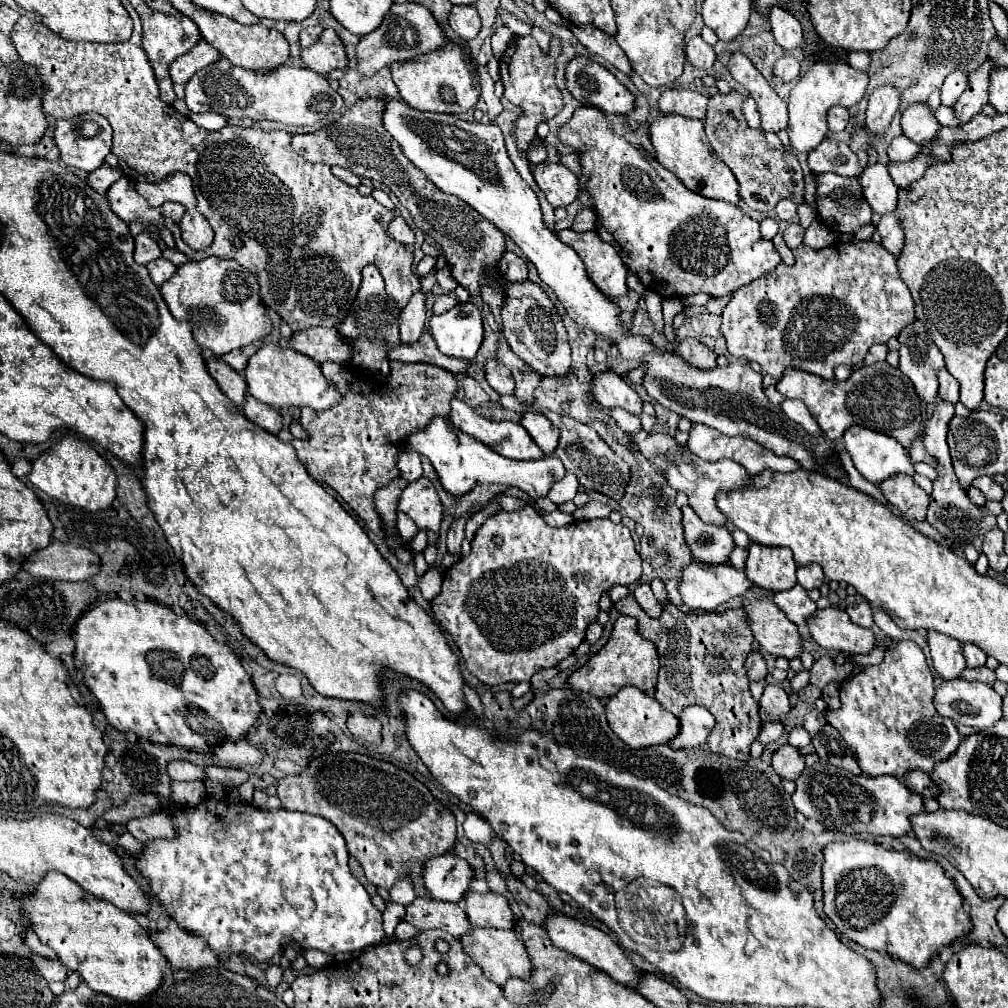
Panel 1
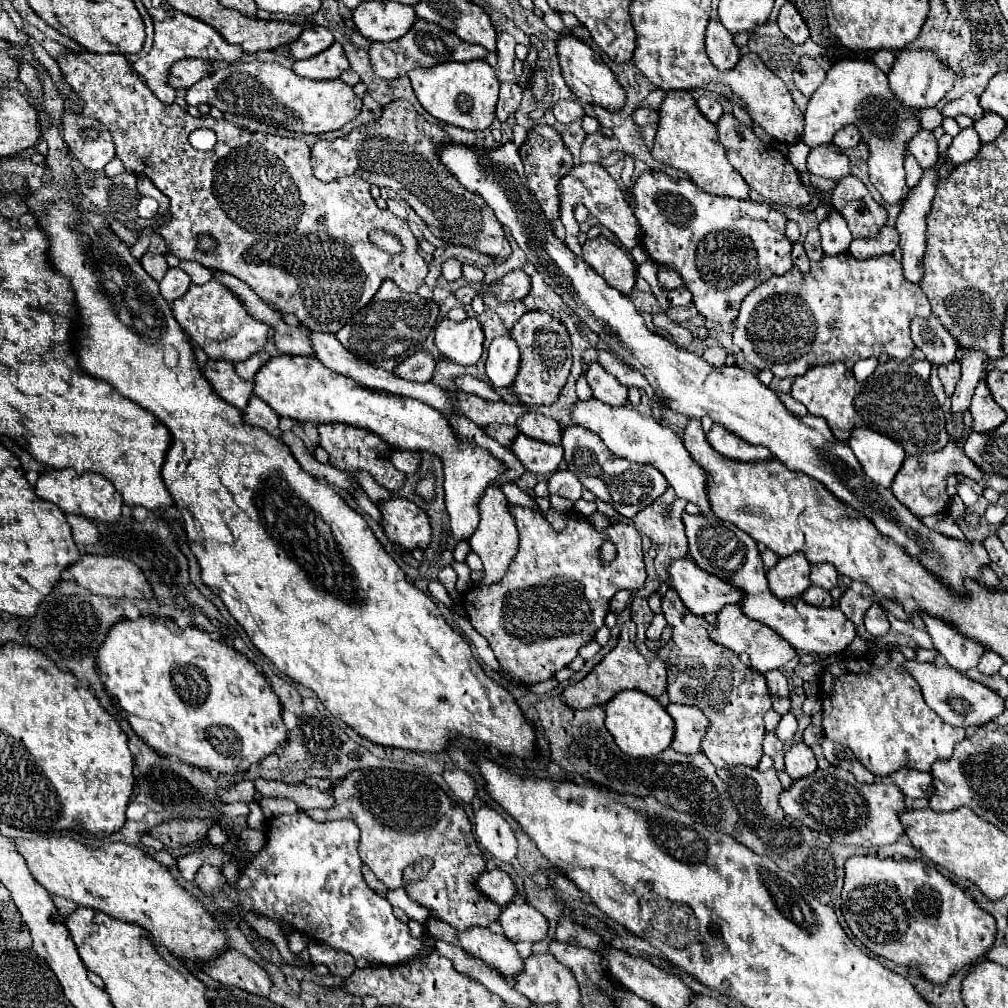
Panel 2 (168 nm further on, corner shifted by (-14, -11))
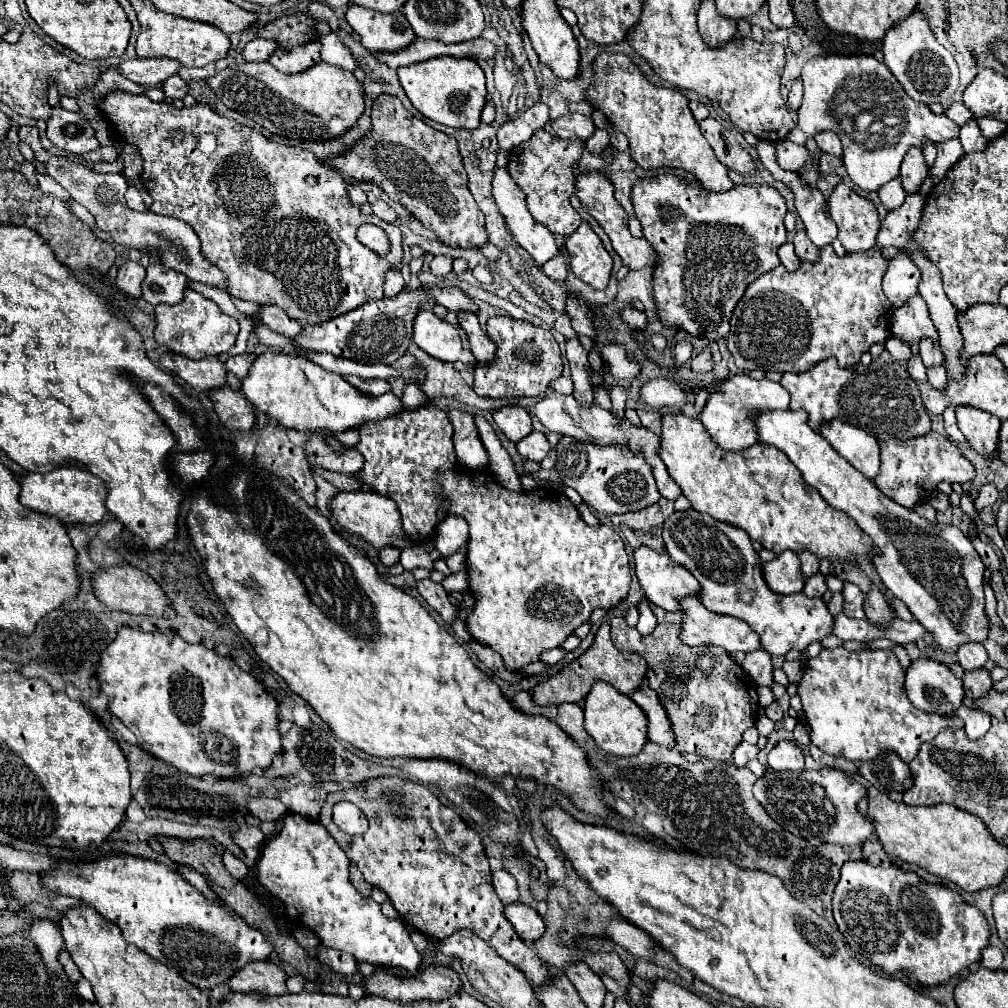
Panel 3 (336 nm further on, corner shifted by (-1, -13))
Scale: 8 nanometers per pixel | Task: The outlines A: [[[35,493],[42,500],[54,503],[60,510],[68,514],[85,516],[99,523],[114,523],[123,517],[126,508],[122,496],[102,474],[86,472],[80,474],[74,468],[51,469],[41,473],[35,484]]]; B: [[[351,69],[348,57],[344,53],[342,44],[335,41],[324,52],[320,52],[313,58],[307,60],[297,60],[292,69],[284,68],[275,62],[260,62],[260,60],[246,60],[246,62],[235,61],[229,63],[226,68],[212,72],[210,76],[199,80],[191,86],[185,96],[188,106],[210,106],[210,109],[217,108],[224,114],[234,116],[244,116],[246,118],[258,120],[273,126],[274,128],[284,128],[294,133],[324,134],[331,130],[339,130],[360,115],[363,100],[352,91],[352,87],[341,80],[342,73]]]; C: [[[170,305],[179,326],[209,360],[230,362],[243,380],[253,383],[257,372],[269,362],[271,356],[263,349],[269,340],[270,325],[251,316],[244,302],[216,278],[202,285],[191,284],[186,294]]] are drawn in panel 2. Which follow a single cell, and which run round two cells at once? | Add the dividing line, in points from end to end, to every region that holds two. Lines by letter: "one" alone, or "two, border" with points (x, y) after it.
A: one
B: two, border (291, 70), (309, 79), (340, 79)
C: two, border (262, 351), (257, 351), (234, 365)

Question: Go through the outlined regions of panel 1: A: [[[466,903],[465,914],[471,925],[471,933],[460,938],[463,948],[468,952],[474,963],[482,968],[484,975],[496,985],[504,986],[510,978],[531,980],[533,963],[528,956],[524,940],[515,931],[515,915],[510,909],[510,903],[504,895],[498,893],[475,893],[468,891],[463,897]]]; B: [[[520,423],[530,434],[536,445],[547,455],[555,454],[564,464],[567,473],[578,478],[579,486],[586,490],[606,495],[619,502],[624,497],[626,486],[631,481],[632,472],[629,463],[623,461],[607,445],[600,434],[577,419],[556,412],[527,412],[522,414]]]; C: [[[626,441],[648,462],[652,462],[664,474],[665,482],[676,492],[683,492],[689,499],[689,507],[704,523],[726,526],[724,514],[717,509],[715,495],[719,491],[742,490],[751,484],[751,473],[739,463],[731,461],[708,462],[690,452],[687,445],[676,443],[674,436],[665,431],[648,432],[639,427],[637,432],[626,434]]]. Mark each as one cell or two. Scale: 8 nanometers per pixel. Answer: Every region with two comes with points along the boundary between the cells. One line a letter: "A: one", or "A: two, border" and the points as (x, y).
A: two, border (473, 928), (475, 926), (500, 929), (514, 928)
B: two, border (543, 412), (558, 431), (559, 438), (553, 451), (554, 453)
C: one

